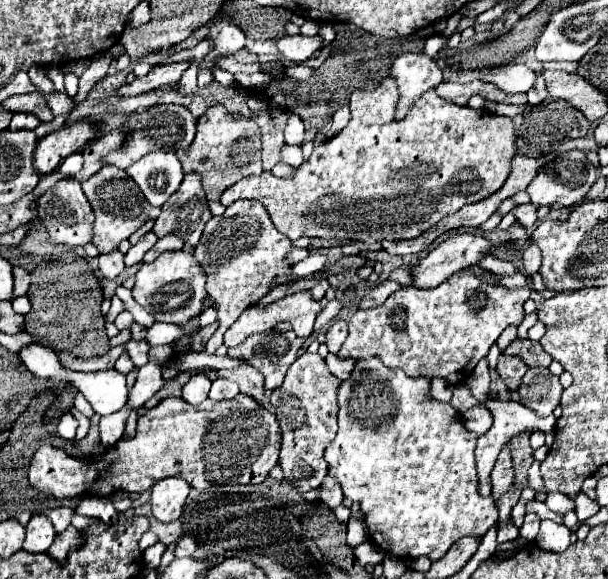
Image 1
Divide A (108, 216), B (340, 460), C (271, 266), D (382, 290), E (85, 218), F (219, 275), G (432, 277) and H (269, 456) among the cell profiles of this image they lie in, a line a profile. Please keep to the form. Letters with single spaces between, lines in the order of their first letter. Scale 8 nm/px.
A
B
C F
D
E
G
H

